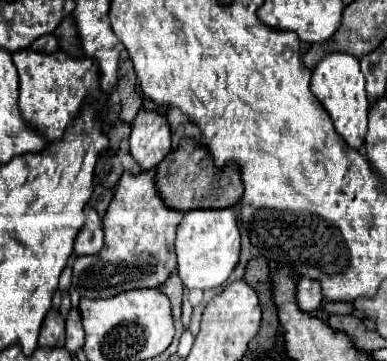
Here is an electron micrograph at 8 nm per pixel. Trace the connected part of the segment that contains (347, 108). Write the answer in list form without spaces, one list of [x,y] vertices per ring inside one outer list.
[[[332,52],[324,56],[318,66],[312,70],[310,88],[314,96],[320,100],[320,104],[328,110],[336,132],[344,138],[344,142],[352,148],[360,148],[364,144],[366,136],[366,124],[368,124],[368,98],[364,88],[364,76],[360,72],[360,64],[352,54],[344,52]]]

